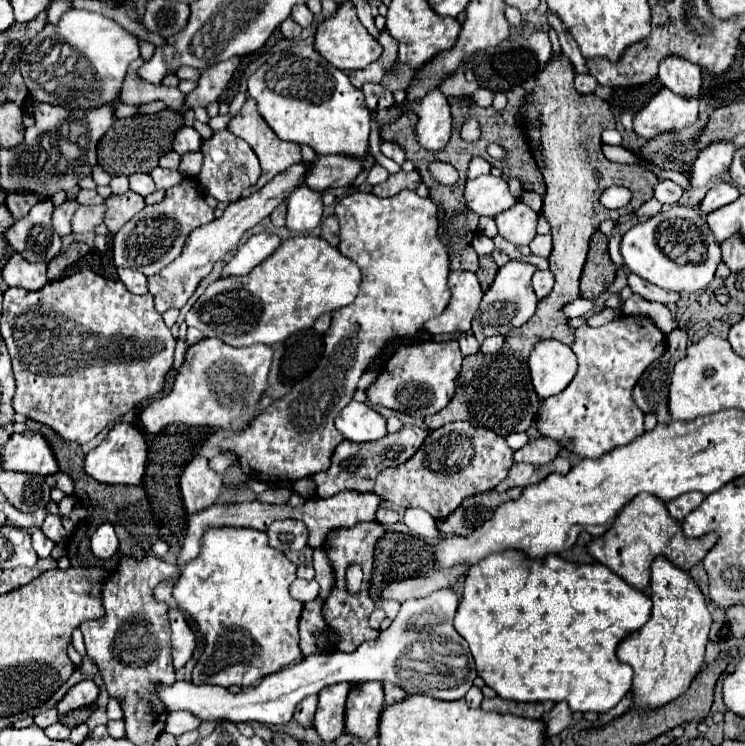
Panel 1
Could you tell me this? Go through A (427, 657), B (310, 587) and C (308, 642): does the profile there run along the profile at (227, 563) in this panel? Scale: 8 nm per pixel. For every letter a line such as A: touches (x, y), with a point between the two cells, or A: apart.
A: touches (208, 684)
B: touches (291, 594)
C: touches (298, 631)

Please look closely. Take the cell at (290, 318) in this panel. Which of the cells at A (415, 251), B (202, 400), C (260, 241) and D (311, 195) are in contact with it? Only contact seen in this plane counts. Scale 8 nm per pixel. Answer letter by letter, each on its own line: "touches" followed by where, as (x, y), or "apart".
A: touches (360, 282)
B: touches (236, 346)
C: touches (254, 266)
D: touches (303, 233)

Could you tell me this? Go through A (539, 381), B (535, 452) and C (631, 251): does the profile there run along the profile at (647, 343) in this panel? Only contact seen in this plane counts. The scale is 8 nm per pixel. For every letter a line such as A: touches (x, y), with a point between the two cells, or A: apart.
A: touches (570, 380)
B: touches (554, 439)
C: apart

